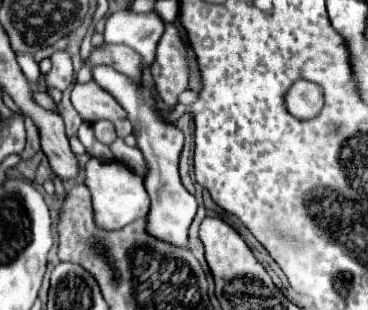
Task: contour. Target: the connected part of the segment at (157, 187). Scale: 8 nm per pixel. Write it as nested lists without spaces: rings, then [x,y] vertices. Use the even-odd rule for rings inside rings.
[[[95,67],[93,79],[105,91],[109,91],[117,99],[117,103],[127,111],[129,121],[133,123],[133,135],[137,137],[137,147],[145,157],[147,171],[145,171],[143,185],[151,197],[151,209],[147,215],[147,233],[175,247],[187,247],[187,239],[189,239],[187,233],[197,213],[197,199],[181,185],[179,171],[177,171],[179,153],[183,149],[183,131],[161,115],[155,101],[155,91],[147,87],[143,81],[135,81],[127,75],[123,77],[123,73],[111,67]]]

